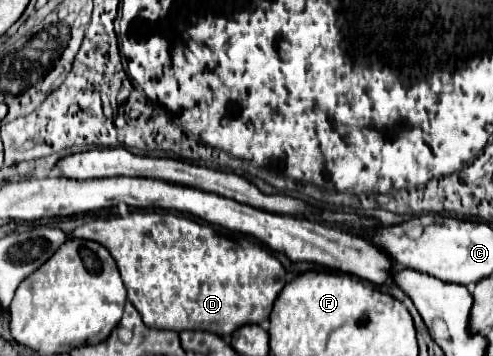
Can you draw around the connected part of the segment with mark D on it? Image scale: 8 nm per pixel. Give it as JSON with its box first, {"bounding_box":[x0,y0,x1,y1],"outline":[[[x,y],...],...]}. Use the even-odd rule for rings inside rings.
{"bounding_box":[73,212,287,336],"outline":[[[131,212],[129,216],[125,218],[95,218],[93,222],[87,222],[79,228],[73,230],[73,236],[75,238],[83,238],[83,240],[95,240],[99,242],[101,246],[105,246],[111,256],[115,258],[117,266],[119,266],[119,272],[121,272],[121,278],[125,282],[125,288],[127,288],[127,298],[129,302],[137,308],[137,312],[143,316],[143,322],[151,328],[157,328],[157,330],[175,330],[175,332],[183,332],[183,330],[205,330],[205,332],[213,332],[213,334],[219,334],[219,336],[231,336],[239,326],[247,326],[247,324],[263,324],[269,320],[269,314],[273,310],[273,304],[279,296],[279,292],[283,290],[283,286],[287,284],[285,282],[285,268],[283,264],[263,246],[255,244],[255,242],[249,242],[249,240],[243,240],[243,238],[231,238],[231,236],[223,236],[219,234],[213,226],[209,224],[199,224],[187,216],[181,216],[181,214],[175,214],[175,212]]]}

